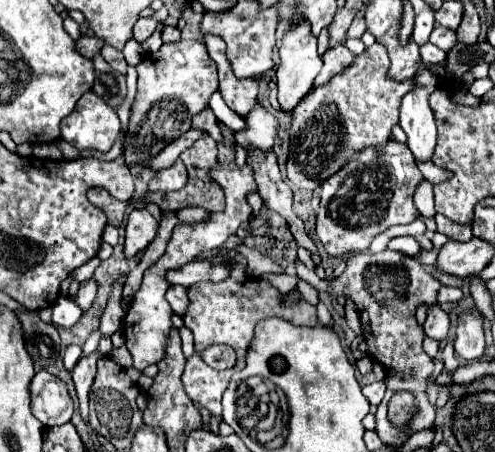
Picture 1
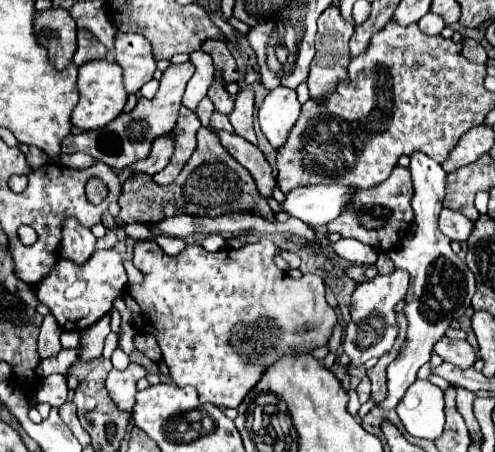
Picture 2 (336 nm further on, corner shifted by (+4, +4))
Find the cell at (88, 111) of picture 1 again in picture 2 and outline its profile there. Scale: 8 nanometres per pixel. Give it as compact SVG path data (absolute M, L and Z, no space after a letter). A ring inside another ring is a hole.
M89 61L79 67L79 103L71 113L71 123L83 131L101 129L123 113L127 91L121 79L121 67L115 61Z

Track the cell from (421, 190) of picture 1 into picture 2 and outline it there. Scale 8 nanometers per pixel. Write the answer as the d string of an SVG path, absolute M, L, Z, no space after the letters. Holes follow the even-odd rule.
M443 209L439 215L439 229L443 235L447 235L451 241L467 241L471 229L473 229L473 221L465 219L461 213L457 211L449 211Z

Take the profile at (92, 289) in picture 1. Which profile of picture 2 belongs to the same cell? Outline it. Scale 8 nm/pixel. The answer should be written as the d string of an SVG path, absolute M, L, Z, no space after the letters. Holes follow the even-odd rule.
M65 219L61 251L59 251L61 259L69 259L77 265L83 265L93 255L95 243L97 239L89 229L81 227L75 219Z

